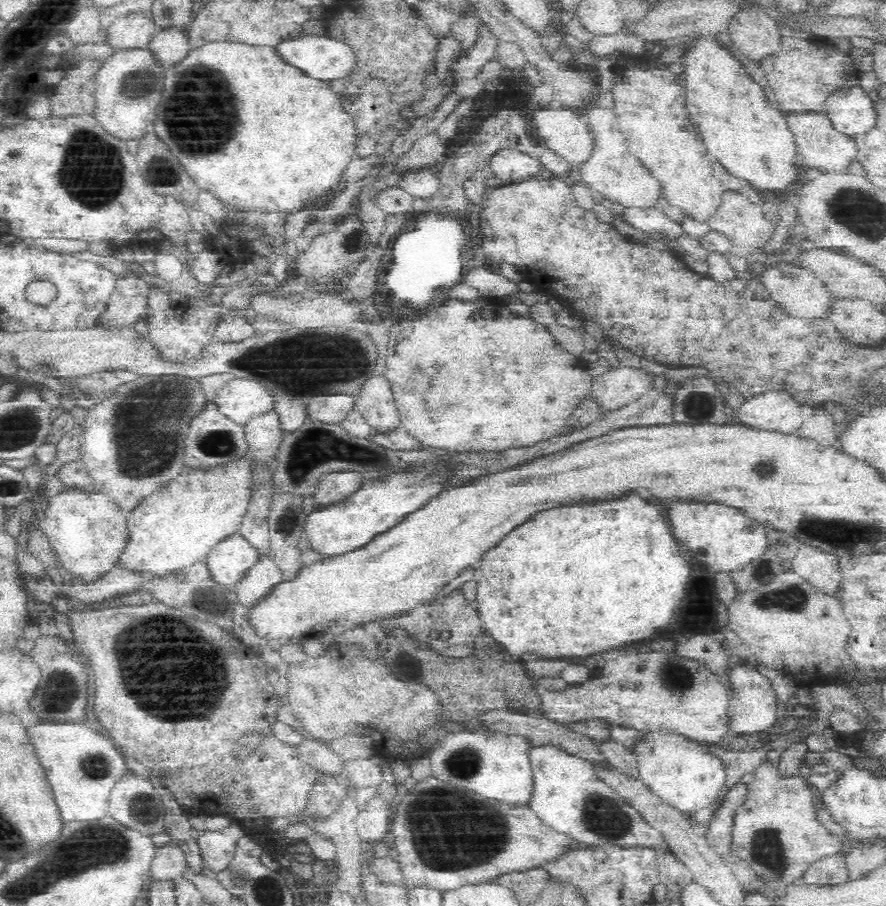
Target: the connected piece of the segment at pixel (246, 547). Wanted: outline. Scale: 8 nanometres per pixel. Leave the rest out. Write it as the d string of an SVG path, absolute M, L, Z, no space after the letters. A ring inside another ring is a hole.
M240 534L219 542L205 558L213 580L231 590L258 564L258 551Z

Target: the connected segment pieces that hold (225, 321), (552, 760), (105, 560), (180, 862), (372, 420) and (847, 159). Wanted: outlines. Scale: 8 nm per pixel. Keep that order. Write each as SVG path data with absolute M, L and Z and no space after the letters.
M231 305L220 309L220 321L215 326L214 338L225 343L238 342L256 336L252 316Z
M554 743L533 746L530 752L533 794L529 807L544 824L578 837L585 845L666 848L661 834L608 783L600 780L590 761L574 757Z
M80 490L62 491L48 499L44 518L38 524L46 535L58 566L70 585L90 586L102 580L112 568L118 566L120 556L130 544L127 514L118 510L117 504L100 492L88 493Z
M173 842L159 848L159 852L152 862L149 881L154 883L176 882L189 872L180 847Z
M382 374L372 375L355 400L355 407L372 430L388 432L399 426L399 415L391 381Z
M802 112L802 116L786 114L785 117L795 146L795 155L791 163L796 168L800 170L806 168L813 173L847 174L849 172L848 168L857 160L858 145L853 137L838 132L824 112Z

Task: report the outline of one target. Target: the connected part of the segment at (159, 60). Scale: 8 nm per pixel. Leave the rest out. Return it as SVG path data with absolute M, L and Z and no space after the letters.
M183 29L158 30L147 46L147 51L152 55L156 64L166 69L178 64L190 49Z

